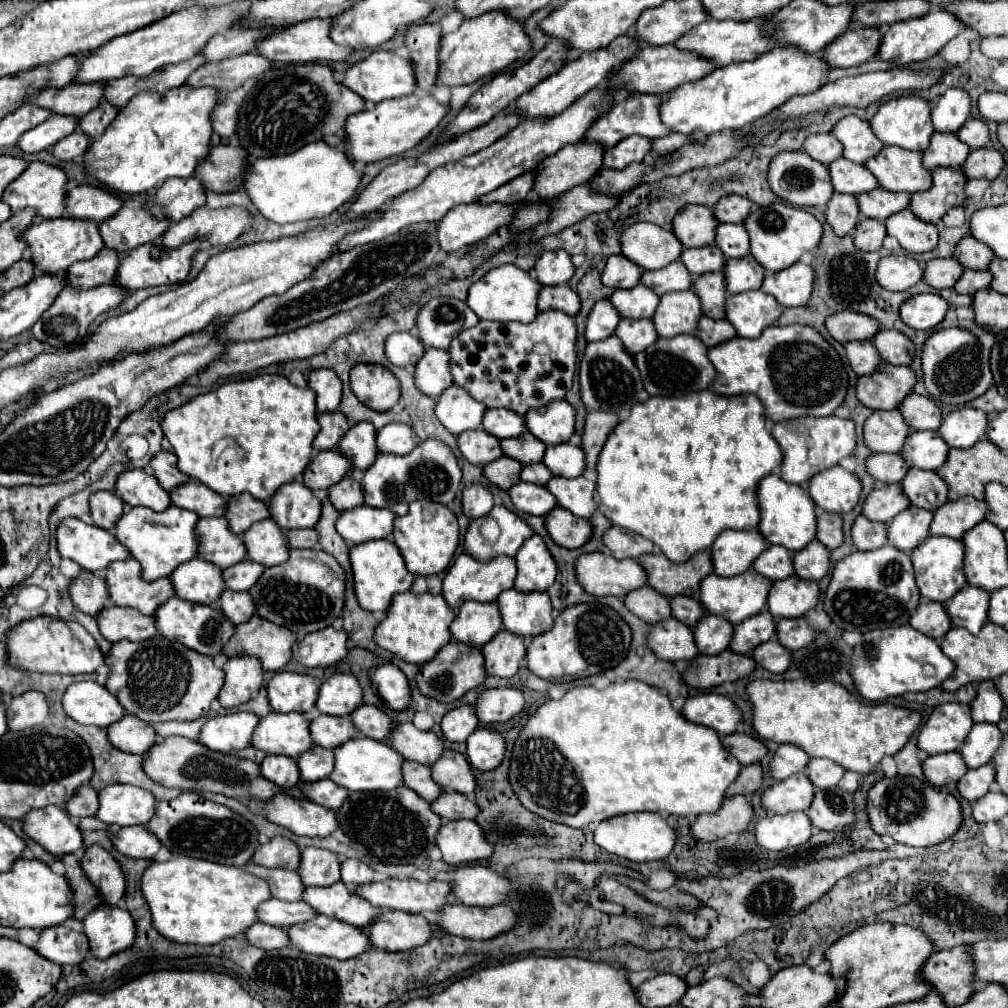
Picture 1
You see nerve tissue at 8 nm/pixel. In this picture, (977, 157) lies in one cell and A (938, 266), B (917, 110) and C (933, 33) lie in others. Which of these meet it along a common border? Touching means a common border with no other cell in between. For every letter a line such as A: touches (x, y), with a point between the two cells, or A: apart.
A: apart
B: apart
C: apart

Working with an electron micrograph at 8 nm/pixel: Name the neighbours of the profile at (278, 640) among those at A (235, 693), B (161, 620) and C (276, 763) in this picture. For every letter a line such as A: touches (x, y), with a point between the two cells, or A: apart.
A: touches (251, 656)
B: touches (228, 640)
C: apart

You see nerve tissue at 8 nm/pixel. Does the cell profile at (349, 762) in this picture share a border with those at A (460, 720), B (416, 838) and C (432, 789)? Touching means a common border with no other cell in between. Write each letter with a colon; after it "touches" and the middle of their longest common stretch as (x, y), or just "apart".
A: apart
B: touches (374, 790)
C: touches (401, 772)

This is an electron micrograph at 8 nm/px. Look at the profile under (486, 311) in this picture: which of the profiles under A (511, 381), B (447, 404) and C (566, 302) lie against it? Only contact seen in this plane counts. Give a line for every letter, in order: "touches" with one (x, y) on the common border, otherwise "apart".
A: touches (511, 321)
B: apart
C: touches (537, 299)

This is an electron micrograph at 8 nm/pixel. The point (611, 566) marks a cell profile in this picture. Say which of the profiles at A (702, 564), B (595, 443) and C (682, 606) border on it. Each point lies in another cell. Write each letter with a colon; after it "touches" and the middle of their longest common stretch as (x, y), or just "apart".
A: touches (644, 570)
B: apart
C: apart

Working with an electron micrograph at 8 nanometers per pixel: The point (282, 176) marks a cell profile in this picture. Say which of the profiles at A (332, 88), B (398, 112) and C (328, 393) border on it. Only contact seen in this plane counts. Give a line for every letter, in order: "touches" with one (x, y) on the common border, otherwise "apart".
A: touches (299, 149)
B: touches (348, 156)
C: apart

